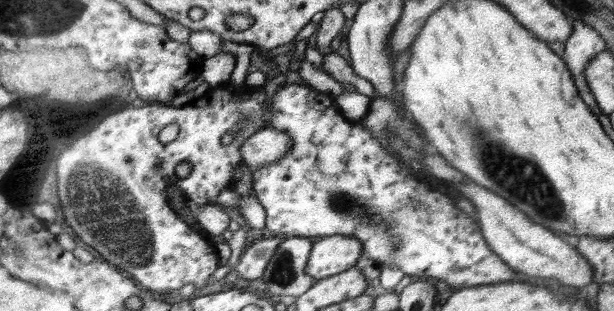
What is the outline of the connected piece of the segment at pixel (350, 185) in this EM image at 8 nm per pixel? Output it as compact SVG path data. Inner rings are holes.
M294 79L281 87L269 107L269 121L267 128L271 127L279 131L285 131L291 137L291 146L287 148L287 152L281 156L276 163L259 167L252 173L252 189L259 203L266 211L266 229L275 233L283 233L287 236L299 237L322 237L325 236L353 236L361 242L363 246L363 257L373 259L375 262L387 264L389 266L397 266L405 275L418 275L420 277L437 277L437 279L447 279L449 283L459 281L459 287L467 287L467 285L485 285L485 283L501 283L501 281L515 281L517 275L524 277L519 272L511 269L493 250L487 245L487 240L483 238L480 227L475 218L469 217L465 211L457 208L453 204L453 200L445 194L430 189L429 185L421 183L419 180L413 180L406 172L401 170L400 164L396 163L393 155L389 155L384 148L381 147L379 141L369 133L369 129L365 127L363 120L351 121L344 116L341 109L335 103L335 97L327 93L321 93L311 86L297 84Z

